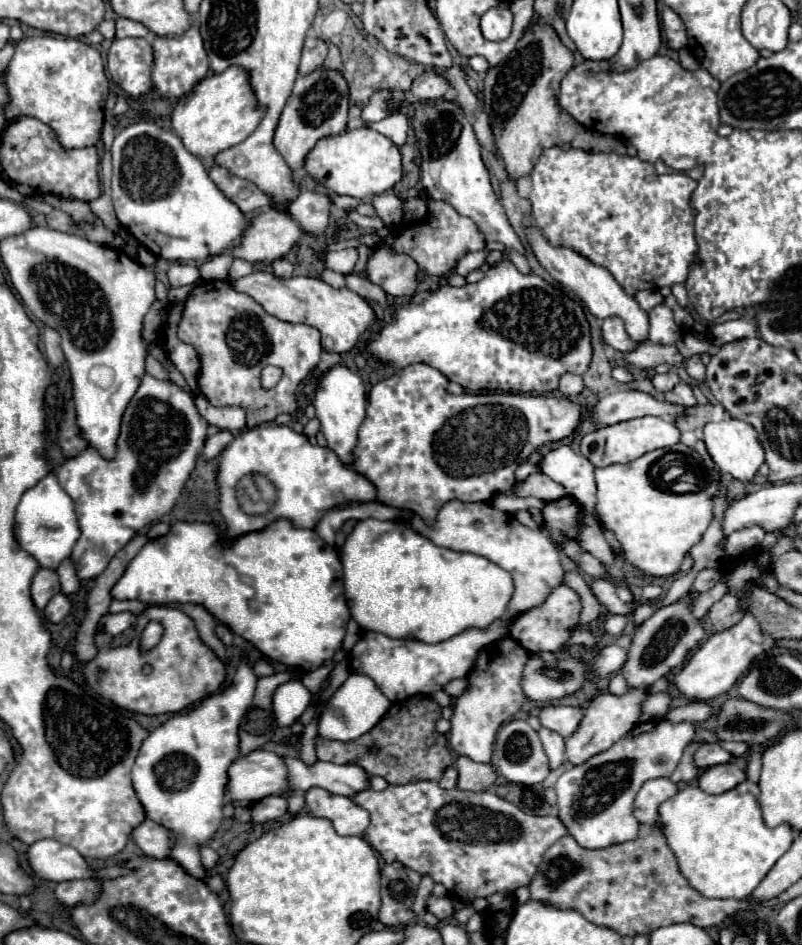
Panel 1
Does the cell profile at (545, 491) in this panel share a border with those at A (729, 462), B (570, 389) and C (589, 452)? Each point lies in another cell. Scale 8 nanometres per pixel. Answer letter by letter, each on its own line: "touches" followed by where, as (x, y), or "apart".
A: apart
B: apart
C: apart

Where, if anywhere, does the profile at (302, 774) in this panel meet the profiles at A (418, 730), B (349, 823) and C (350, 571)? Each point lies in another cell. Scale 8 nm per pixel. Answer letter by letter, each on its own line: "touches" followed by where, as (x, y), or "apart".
A: touches (347, 763)
B: touches (329, 791)
C: apart

